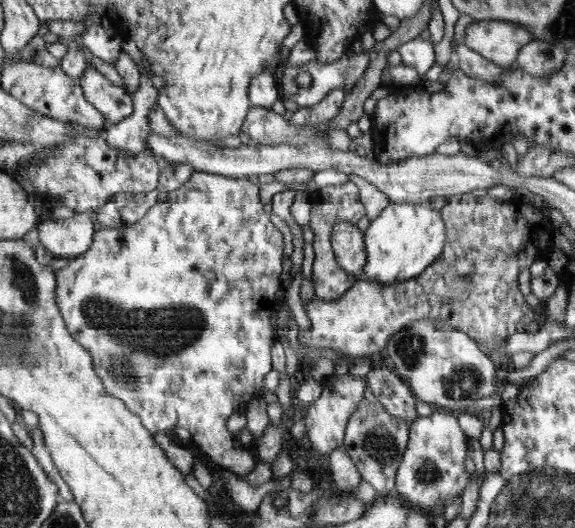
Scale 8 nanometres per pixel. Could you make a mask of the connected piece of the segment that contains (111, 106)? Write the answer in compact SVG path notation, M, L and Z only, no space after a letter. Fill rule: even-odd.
M87 59L87 71L81 77L81 85L89 103L93 103L111 125L123 123L127 117L135 113L135 99L125 87L117 87L105 73L97 69L97 65Z

